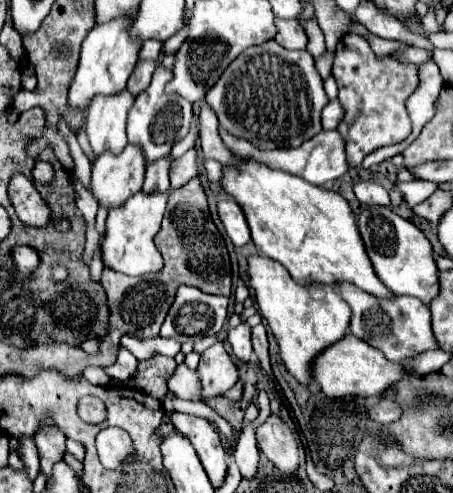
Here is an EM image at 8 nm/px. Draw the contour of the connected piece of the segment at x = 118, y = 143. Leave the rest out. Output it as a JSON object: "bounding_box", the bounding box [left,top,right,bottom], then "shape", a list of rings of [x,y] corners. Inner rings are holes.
{"bounding_box":[86,90,134,156],"shape":[[[128,90],[118,92],[118,96],[94,98],[86,116],[86,134],[96,156],[104,150],[118,154],[128,144],[126,116],[132,104],[134,96]]]}

